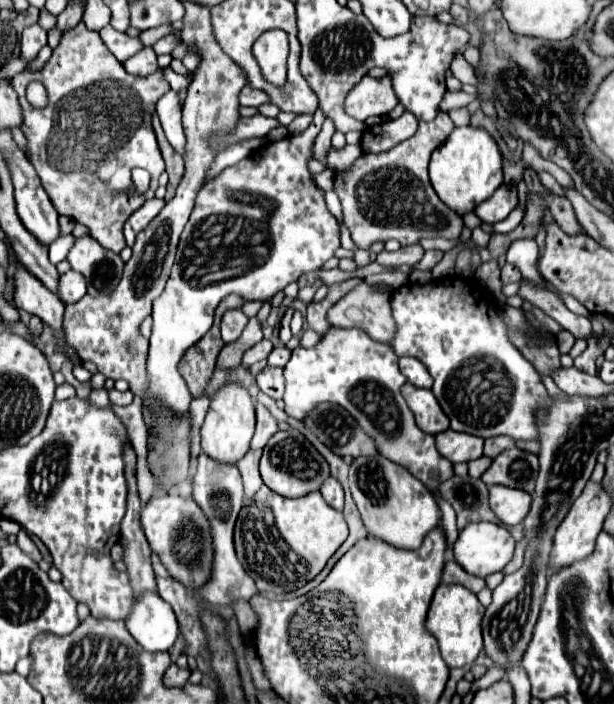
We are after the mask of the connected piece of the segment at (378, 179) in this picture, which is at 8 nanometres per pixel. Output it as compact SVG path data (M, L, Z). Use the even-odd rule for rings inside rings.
M446 112L432 122L420 122L418 132L404 144L384 154L364 154L346 172L336 172L334 192L344 208L344 224L348 226L356 248L370 250L376 240L398 240L402 246L418 244L422 238L456 240L464 228L462 218L452 212L434 192L428 178L430 154L454 130Z

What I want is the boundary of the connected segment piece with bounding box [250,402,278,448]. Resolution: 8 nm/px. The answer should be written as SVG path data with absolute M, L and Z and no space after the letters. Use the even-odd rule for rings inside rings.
M256 404L256 434L252 438L252 448L264 448L266 442L278 432L276 418L268 412L264 404Z

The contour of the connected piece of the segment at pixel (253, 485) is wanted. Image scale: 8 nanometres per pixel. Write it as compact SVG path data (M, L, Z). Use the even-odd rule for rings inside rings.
M248 450L244 460L238 462L238 470L240 470L242 480L244 480L246 498L254 496L258 492L258 488L262 486L262 478L260 478L260 472L258 472L260 456L262 456L262 450Z

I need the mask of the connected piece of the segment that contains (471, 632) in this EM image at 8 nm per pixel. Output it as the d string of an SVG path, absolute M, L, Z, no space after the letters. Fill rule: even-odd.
M440 584L436 588L428 610L426 628L436 636L440 644L440 654L450 668L462 668L474 664L478 652L482 650L482 632L480 632L482 616L484 616L484 606L468 588L460 584Z

